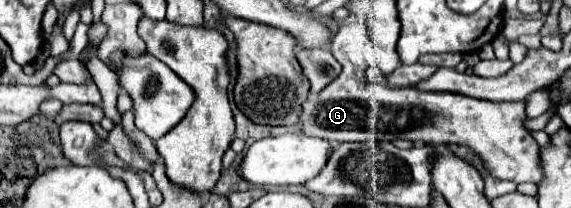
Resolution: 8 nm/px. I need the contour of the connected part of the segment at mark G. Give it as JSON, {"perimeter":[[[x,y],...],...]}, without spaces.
{"perimeter":[[[351,20],[345,22],[333,42],[331,42],[331,52],[333,56],[343,64],[341,74],[329,82],[319,94],[309,96],[303,106],[301,106],[301,130],[307,136],[319,136],[329,142],[341,144],[341,142],[365,142],[365,140],[385,140],[393,142],[397,138],[411,140],[411,142],[425,142],[425,144],[465,144],[473,148],[483,162],[487,164],[487,170],[501,180],[513,180],[513,182],[533,182],[539,184],[543,180],[543,170],[541,170],[541,160],[539,160],[539,144],[527,134],[523,128],[525,122],[525,102],[485,102],[461,94],[451,94],[451,92],[425,92],[417,88],[391,88],[391,86],[381,86],[381,84],[371,84],[365,78],[365,68],[367,62],[363,58],[363,46],[359,40],[363,40],[365,32],[365,20]]]}

